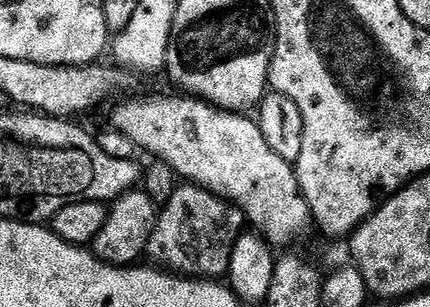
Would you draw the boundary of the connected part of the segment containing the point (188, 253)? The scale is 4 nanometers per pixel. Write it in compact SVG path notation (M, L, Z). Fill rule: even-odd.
M189 182L177 185L172 197L159 211L156 229L147 243L145 259L162 260L162 268L168 270L168 262L176 260L210 260L226 256L231 252L246 219L243 211L233 204L227 204L217 195Z

